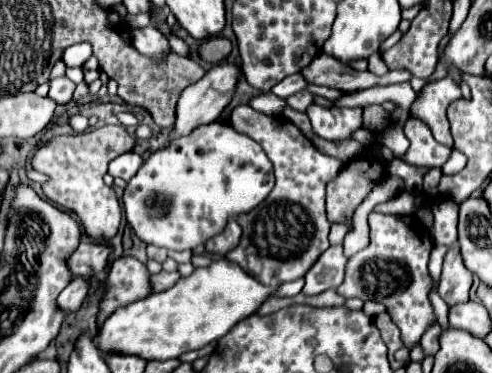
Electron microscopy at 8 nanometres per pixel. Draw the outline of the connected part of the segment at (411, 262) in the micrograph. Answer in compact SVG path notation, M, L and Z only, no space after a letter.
M369 213L369 245L349 257L347 267L345 267L345 281L337 287L337 293L345 299L349 297L359 297L363 301L379 301L387 307L387 313L391 315L393 323L401 331L401 341L407 349L413 349L419 345L419 339L423 331L431 325L437 323L433 305L429 301L429 293L433 289L433 279L429 275L427 263L429 255L433 249L433 239L431 233L425 225L419 223L419 219L411 215L385 215L385 213Z

